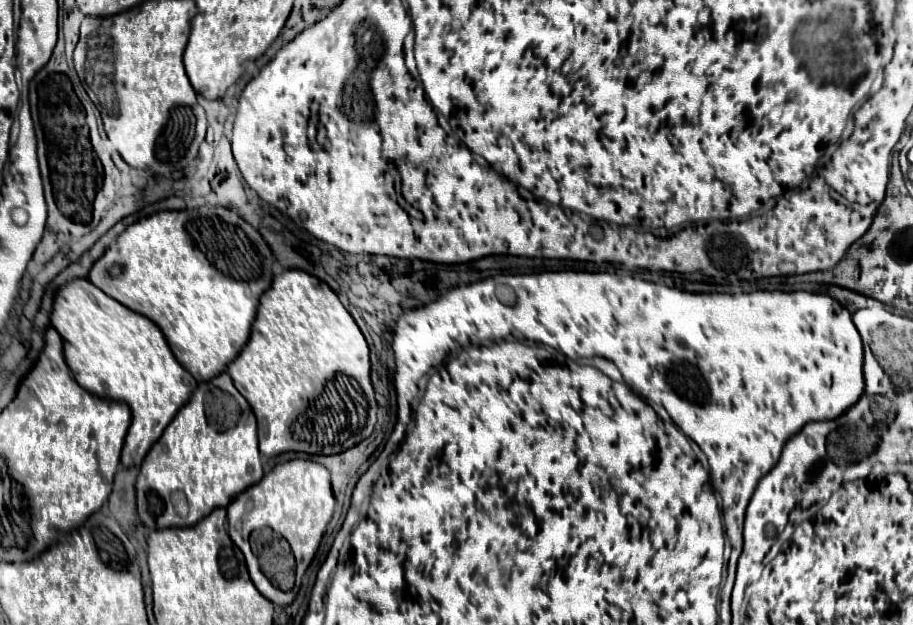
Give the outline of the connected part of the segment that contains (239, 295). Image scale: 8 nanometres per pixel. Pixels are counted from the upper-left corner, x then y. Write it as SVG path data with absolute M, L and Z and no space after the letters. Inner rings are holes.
M203 205L197 209L181 209L181 211L159 211L153 213L149 217L143 217L139 221L135 221L133 225L129 225L119 237L117 241L105 251L103 257L99 257L95 261L95 265L89 271L89 281L93 285L97 285L101 291L105 291L109 297L117 299L119 303L123 303L125 307L149 317L151 321L157 323L157 327L163 331L173 355L177 357L177 361L197 379L197 381L207 381L219 373L225 371L225 367L239 355L239 351L243 349L243 345L249 339L251 333L251 323L255 319L255 311L259 305L259 297L267 291L267 287L271 287L273 281L273 255L271 249L267 247L265 239L259 235L259 231L255 231L255 227L251 227L241 215L237 215L233 209L227 207L217 207L217 205Z

